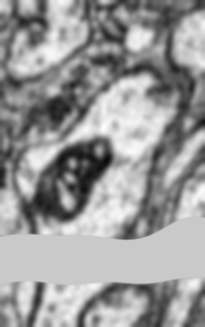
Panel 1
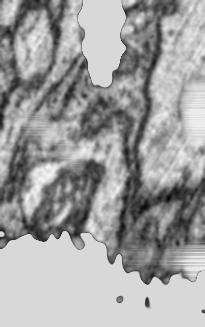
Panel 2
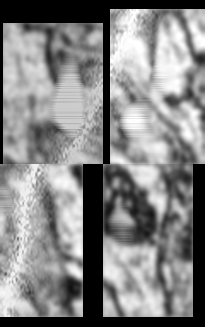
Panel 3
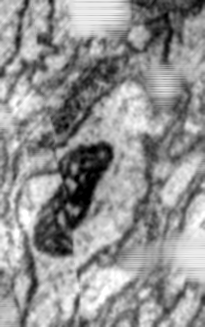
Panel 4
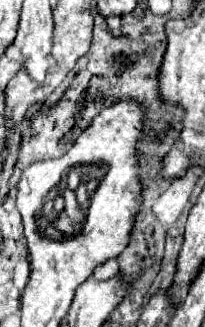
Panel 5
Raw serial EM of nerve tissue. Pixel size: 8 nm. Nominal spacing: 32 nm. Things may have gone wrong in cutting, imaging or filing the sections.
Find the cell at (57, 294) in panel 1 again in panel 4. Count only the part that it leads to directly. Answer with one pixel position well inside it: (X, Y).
(79, 198)

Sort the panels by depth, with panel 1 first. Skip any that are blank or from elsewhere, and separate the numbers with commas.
1, 4, 5, 3, 2

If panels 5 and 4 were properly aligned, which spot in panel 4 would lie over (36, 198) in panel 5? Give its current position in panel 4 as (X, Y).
(36, 211)

